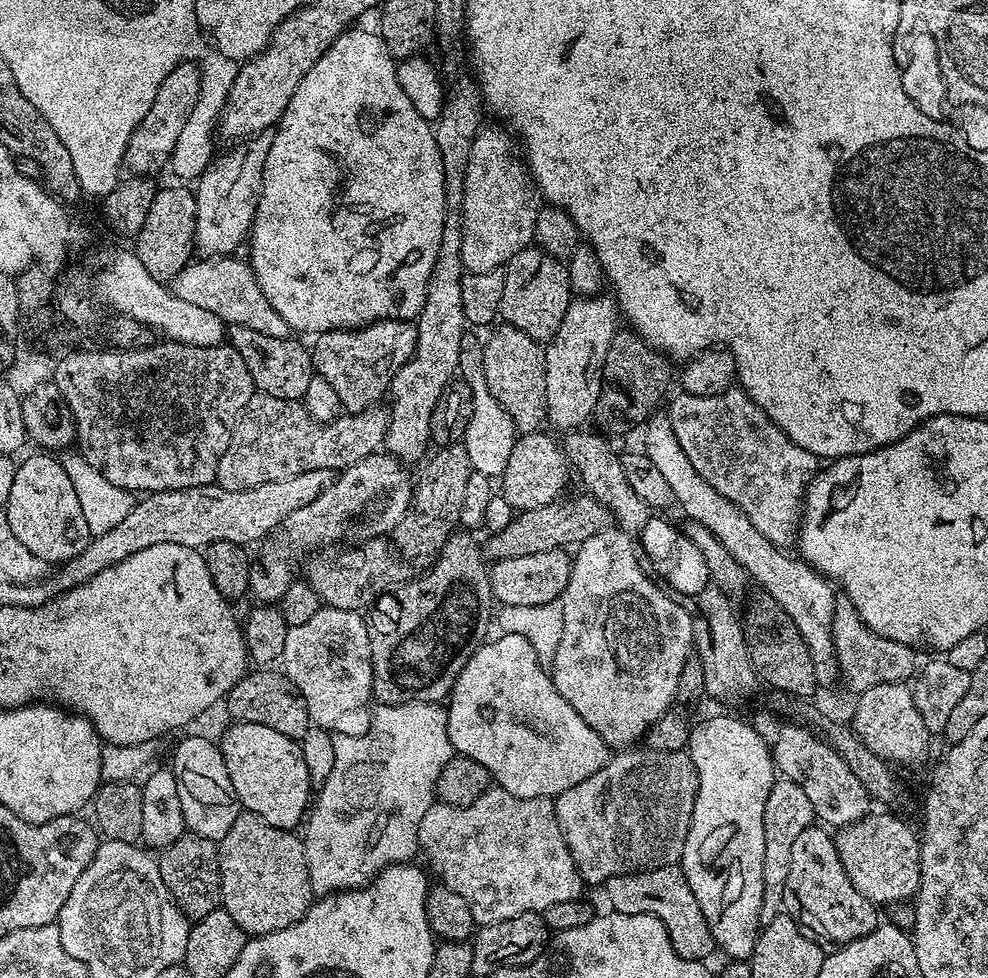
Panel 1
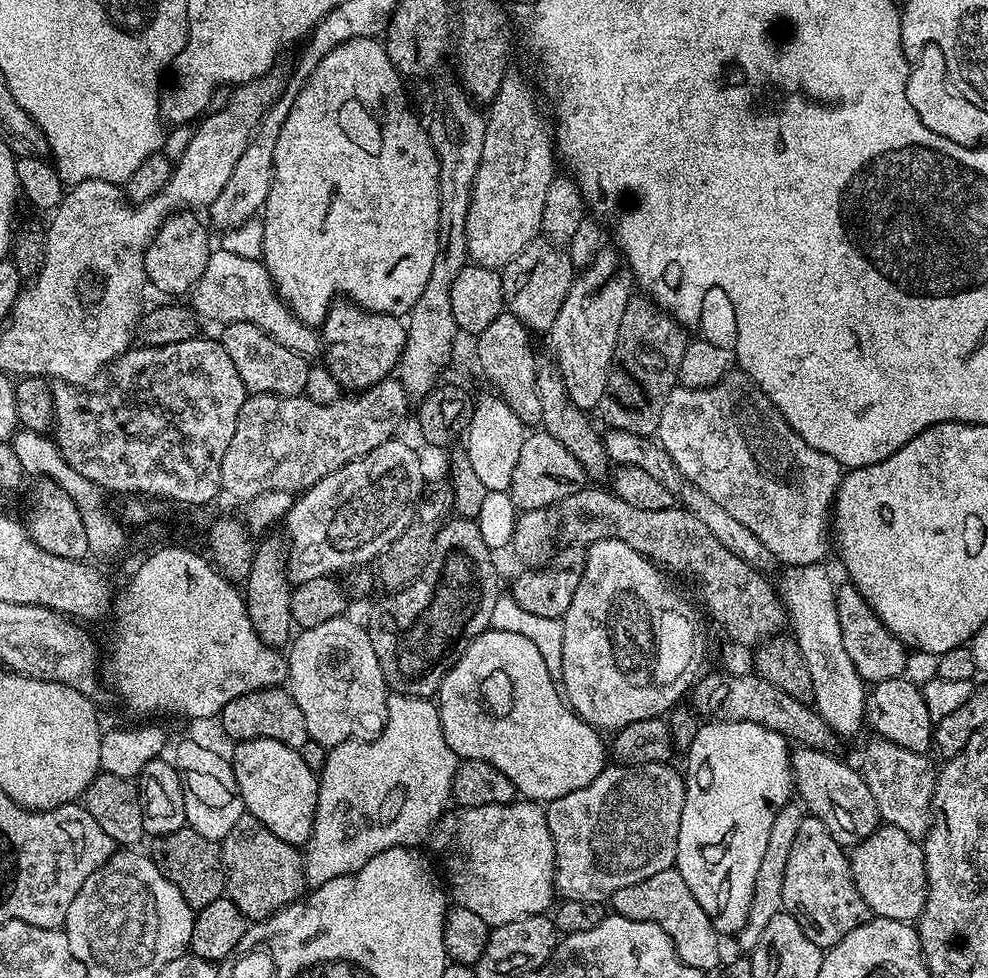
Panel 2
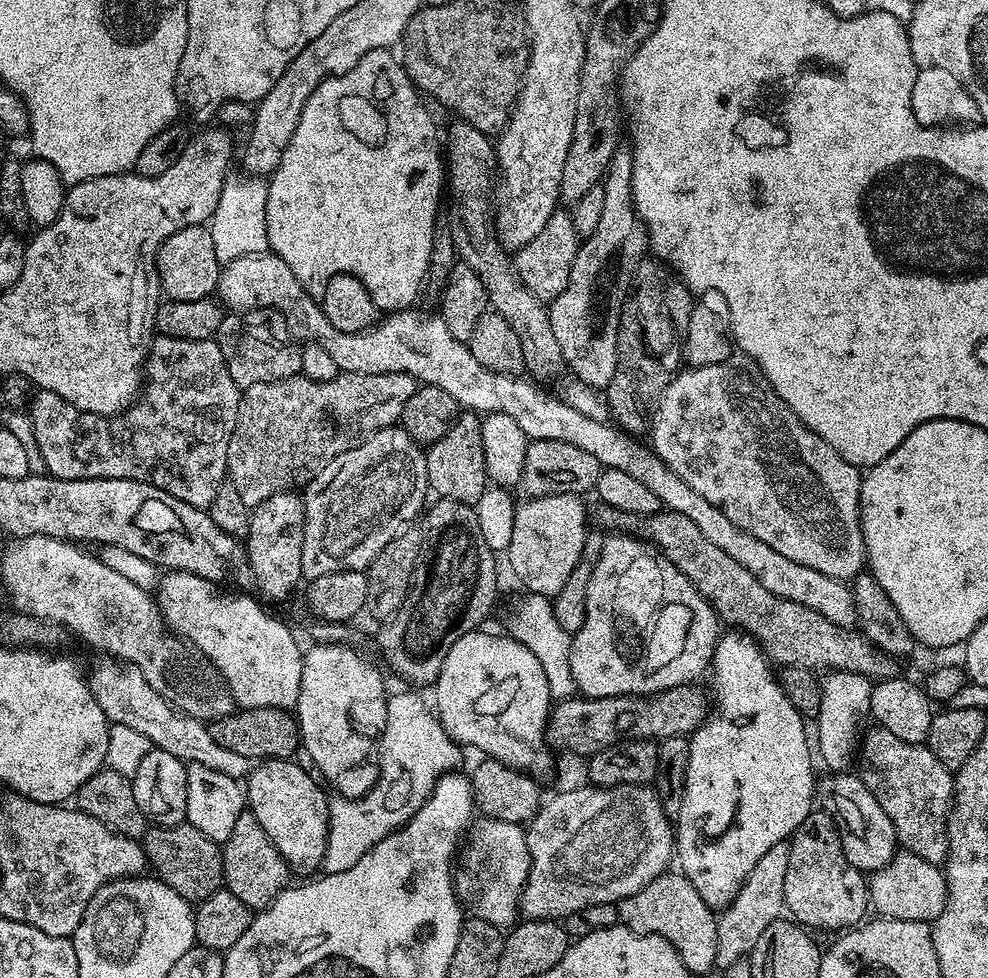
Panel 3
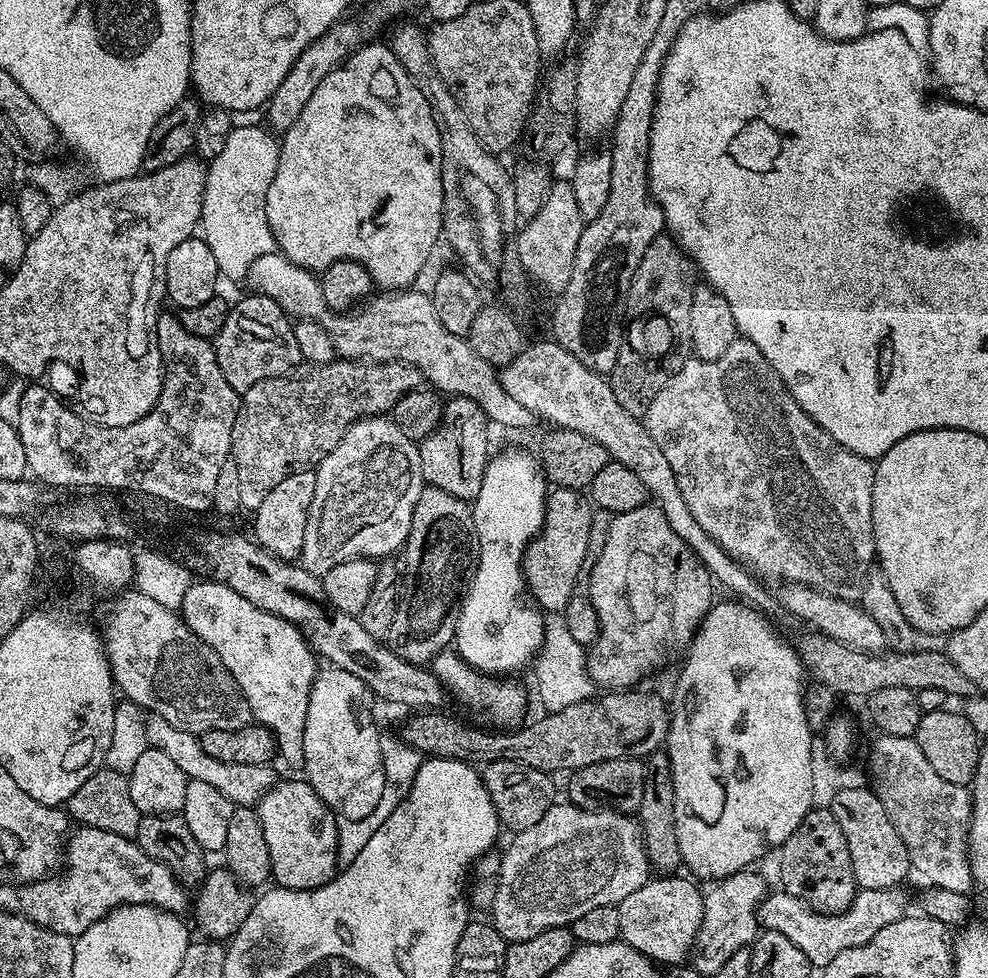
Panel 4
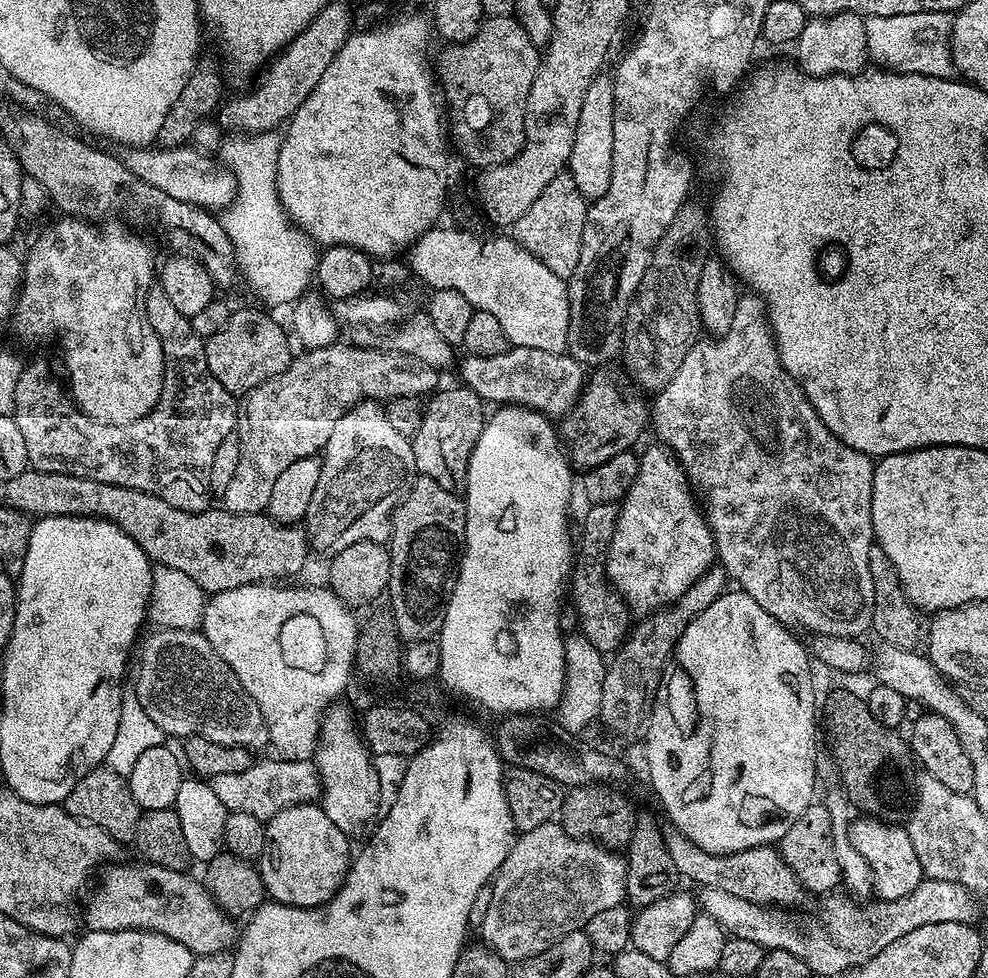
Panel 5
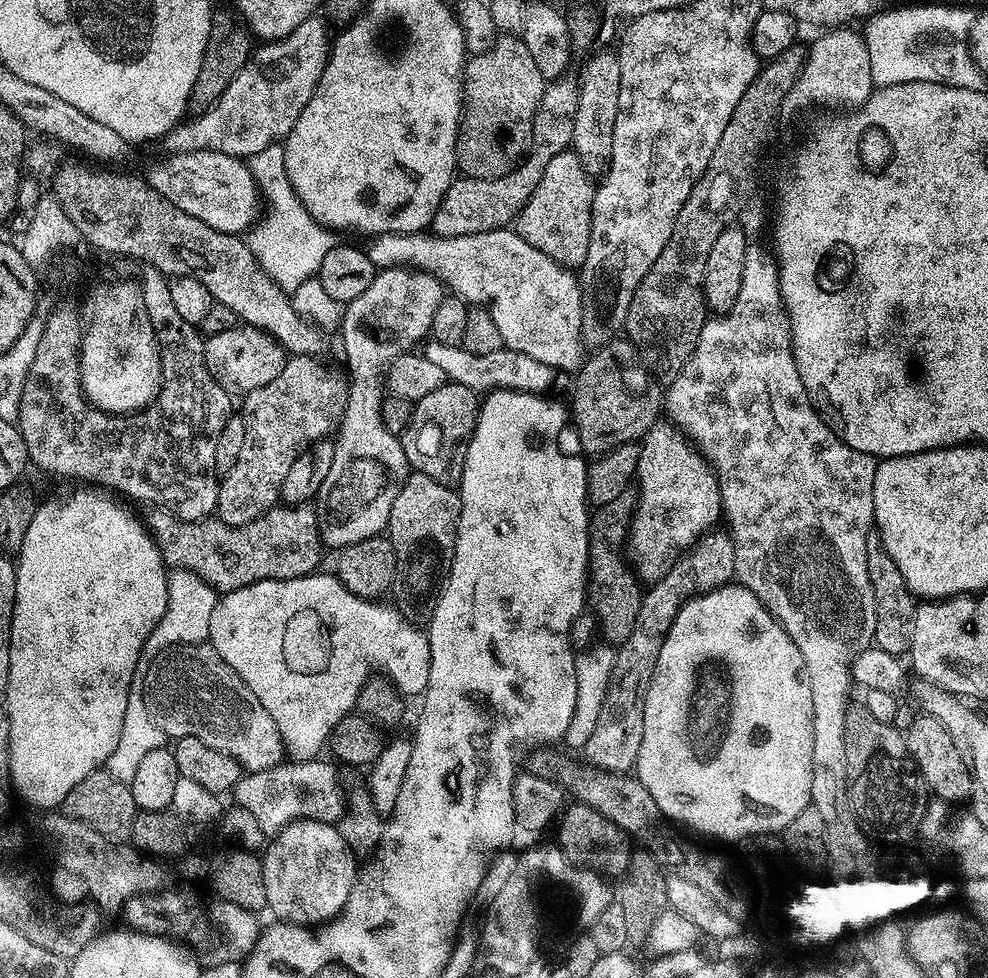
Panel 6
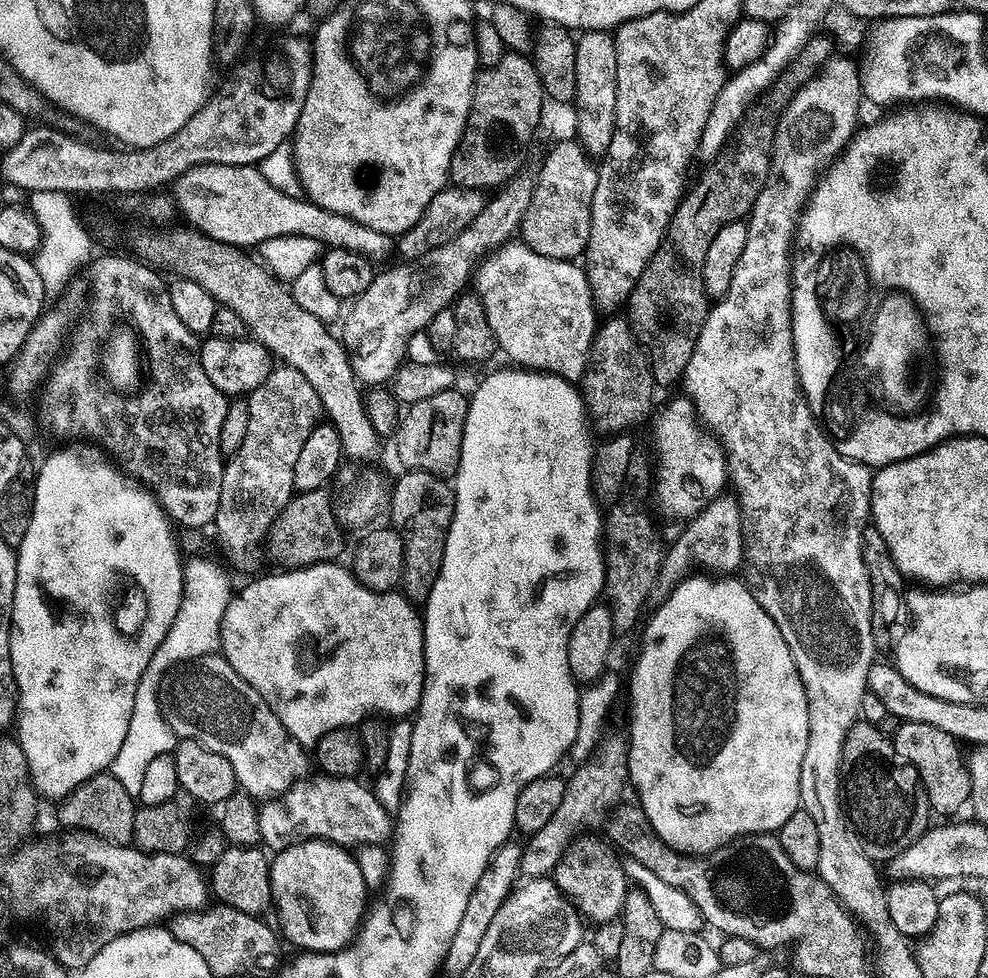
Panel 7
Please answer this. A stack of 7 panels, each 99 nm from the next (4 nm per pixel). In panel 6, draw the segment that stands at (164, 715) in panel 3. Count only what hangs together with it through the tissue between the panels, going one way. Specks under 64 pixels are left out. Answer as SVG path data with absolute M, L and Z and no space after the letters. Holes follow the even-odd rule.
M324 758L302 760L299 762L281 762L261 772L248 772L241 775L234 789L235 803L239 807L250 810L262 826L265 837L271 838L281 832L290 822L295 820L321 820L327 824L336 824L346 811L346 796L340 793L340 780L336 777L335 763L327 764Z

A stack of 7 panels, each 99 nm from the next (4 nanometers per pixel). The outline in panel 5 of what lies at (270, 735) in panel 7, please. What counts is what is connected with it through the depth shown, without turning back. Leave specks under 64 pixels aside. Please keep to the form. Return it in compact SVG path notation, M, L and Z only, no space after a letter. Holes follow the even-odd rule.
M156 630L153 633L153 636L145 635L139 641L138 651L134 656L134 695L138 702L142 702L142 710L146 710L146 714L154 718L154 722L158 722L164 733L169 737L180 736L179 738L205 736L210 738L210 742L218 742L222 746L239 746L249 750L257 750L256 748L269 743L268 727L264 724L258 702L254 702L254 698L246 694L242 682L238 682L238 674L234 674L234 670L230 670L230 666L222 662L214 646L210 646L210 642L204 637L203 631Z

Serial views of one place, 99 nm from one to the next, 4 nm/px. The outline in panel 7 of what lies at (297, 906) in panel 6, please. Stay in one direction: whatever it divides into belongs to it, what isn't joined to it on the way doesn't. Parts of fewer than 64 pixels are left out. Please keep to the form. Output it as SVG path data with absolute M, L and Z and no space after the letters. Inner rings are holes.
M317 838L297 840L289 848L275 853L271 857L270 867L272 903L274 913L276 912L277 918L280 919L279 931L282 936L284 931L285 938L300 947L297 949L312 952L339 951L352 943L366 915L370 890L364 885L362 870L358 870L355 855L345 845Z

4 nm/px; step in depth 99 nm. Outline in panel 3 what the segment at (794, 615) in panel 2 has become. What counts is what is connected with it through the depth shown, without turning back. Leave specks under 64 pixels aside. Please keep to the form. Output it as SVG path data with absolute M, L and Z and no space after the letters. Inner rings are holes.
M829 671L823 677L822 706L820 713L814 718L814 724L816 724L814 744L818 749L819 759L821 756L825 766L833 773L851 769L857 759L862 737L866 731L864 719L867 721L872 711L870 706L872 685L871 679L852 672ZM818 747L820 747L820 752Z

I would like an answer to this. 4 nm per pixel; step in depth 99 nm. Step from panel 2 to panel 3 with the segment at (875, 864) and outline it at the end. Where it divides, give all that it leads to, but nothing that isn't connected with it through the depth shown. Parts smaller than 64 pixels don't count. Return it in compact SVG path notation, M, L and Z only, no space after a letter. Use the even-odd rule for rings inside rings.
M905 850L897 851L886 866L871 873L868 880L868 898L873 909L877 908L881 917L889 920L923 920L931 922L942 914L948 901L948 881L941 869L935 864L924 861L917 854Z

